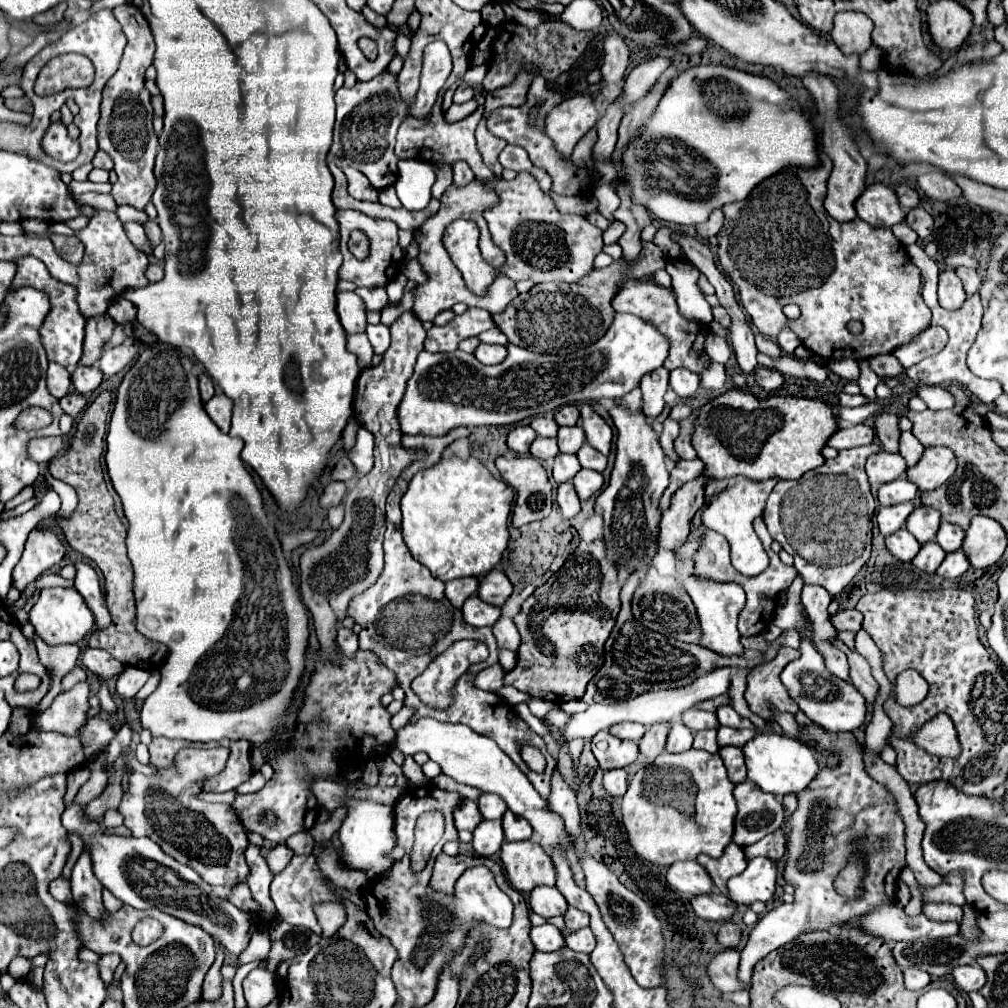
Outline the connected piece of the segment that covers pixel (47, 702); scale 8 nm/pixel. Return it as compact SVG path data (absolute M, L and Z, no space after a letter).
M35 635L35 645L37 645L37 653L39 653L41 663L53 675L50 690L41 700L41 703L35 707L35 711L43 712L52 704L56 696L61 693L61 679L63 679L63 675L67 675L75 667L75 661L79 657L79 645L49 647L49 645L41 643L41 639L37 639L37 635Z

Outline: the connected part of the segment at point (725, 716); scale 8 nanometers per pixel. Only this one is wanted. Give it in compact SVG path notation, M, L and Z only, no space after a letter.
M721 705L721 707L715 711L715 715L717 715L719 725L733 727L733 729L755 729L755 725L753 725L749 719L737 715L731 705Z

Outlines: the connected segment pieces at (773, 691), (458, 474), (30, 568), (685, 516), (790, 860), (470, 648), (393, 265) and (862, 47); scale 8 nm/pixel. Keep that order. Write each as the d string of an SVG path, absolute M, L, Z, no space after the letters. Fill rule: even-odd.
M781 647L775 659L771 659L765 665L753 667L747 675L747 691L745 691L745 701L753 713L757 713L763 719L771 719L769 703L773 703L779 711L789 711L797 713L799 707L789 699L789 693L779 681L779 673L783 667L800 657L800 651L791 647Z
M457 455L441 459L437 465L419 471L401 499L405 545L441 581L489 573L479 581L477 593L483 601L501 607L513 591L511 581L503 571L491 569L501 561L509 543L507 521L511 505L513 489L497 481L475 457L465 461Z
M33 529L25 541L21 561L13 569L13 587L19 591L35 581L45 569L57 565L65 555L65 547L57 533L47 529Z
M703 479L685 483L671 499L669 511L663 513L659 523L657 551L677 551L689 535L693 515L703 507Z
M801 725L799 727L799 735L801 741L811 741L815 743L815 751L817 751L817 763L819 763L819 773L815 775L813 783L807 785L807 789L803 789L797 795L797 809L795 813L785 821L787 827L787 861L785 861L785 869L783 869L783 879L785 883L795 887L795 901L791 905L779 905L775 911L769 911L763 919L759 919L755 923L755 927L749 933L749 941L745 943L743 951L741 951L741 963L739 963L739 973L737 979L743 985L751 983L751 975L753 975L753 967L767 957L771 951L783 947L785 943L793 941L797 935L805 933L805 931L817 931L817 929L829 929L835 923L841 923L845 919L853 919L859 915L869 913L873 907L881 905L881 903L893 903L895 897L895 887L897 887L897 879L899 873L905 867L905 825L903 819L897 813L897 805L893 795L875 779L871 779L865 771L865 763L863 763L863 749L857 741L857 737L853 733L829 733L817 725ZM821 751L833 753L839 757L839 765L831 767L825 763L825 759L819 755ZM881 837L889 837L891 843L887 843L887 851L881 849L879 839ZM853 853L871 853L871 859L867 861L867 869L865 869L865 879L863 879L863 895L861 897L845 897L839 895L839 891L835 889L835 879L837 875L845 869L845 865L849 865L849 857Z
M471 639L469 641L457 641L447 651L443 651L439 657L435 657L421 675L417 675L411 689L431 709L447 709L453 703L453 689L455 689L455 683L459 681L459 677L463 673L467 673L467 669L471 665L485 661L487 655L489 655L489 651L481 641L471 641Z
M337 211L335 219L341 229L341 253L343 253L343 265L339 269L339 279L353 281L357 287L379 287L387 285L393 275L401 271L401 259L403 259L403 249L397 243L397 225L393 221L385 219L373 219L357 211ZM351 231L363 231L365 237L369 239L369 255L365 259L357 259L349 253L347 241Z
M845 11L837 13L835 27L831 31L833 43L845 53L845 55L863 55L873 43L871 43L873 23L867 15Z

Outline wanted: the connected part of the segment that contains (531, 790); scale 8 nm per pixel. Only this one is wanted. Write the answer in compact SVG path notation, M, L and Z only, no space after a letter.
M419 719L417 723L407 723L397 731L397 749L403 751L403 755L415 755L419 751L427 753L431 761L435 761L441 771L455 781L463 785L477 787L485 793L495 793L503 797L507 807L515 813L525 817L531 827L539 833L539 843L545 851L549 851L551 845L559 845L571 855L569 839L563 831L561 817L553 811L549 811L545 799L539 797L531 781L521 773L521 769L493 743L493 739L477 735L467 725L453 725L453 723L441 723L435 719Z

